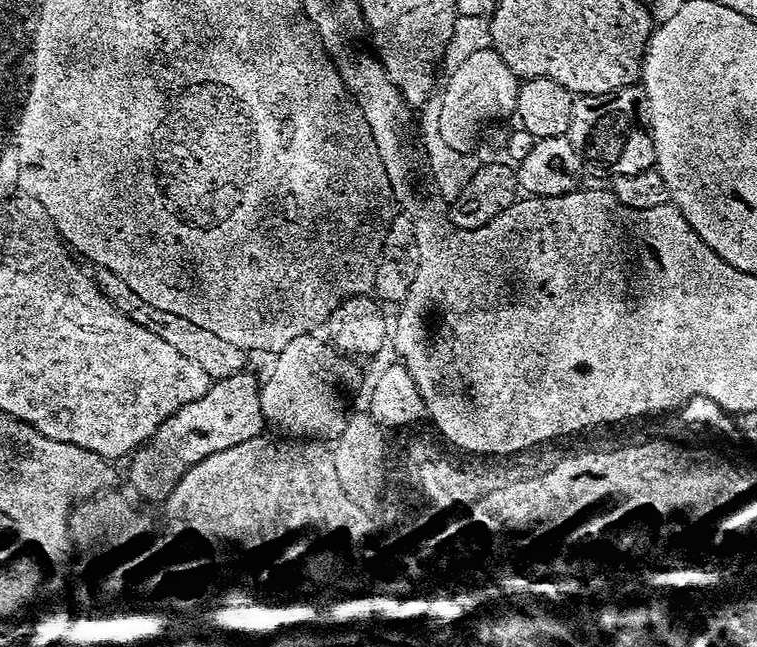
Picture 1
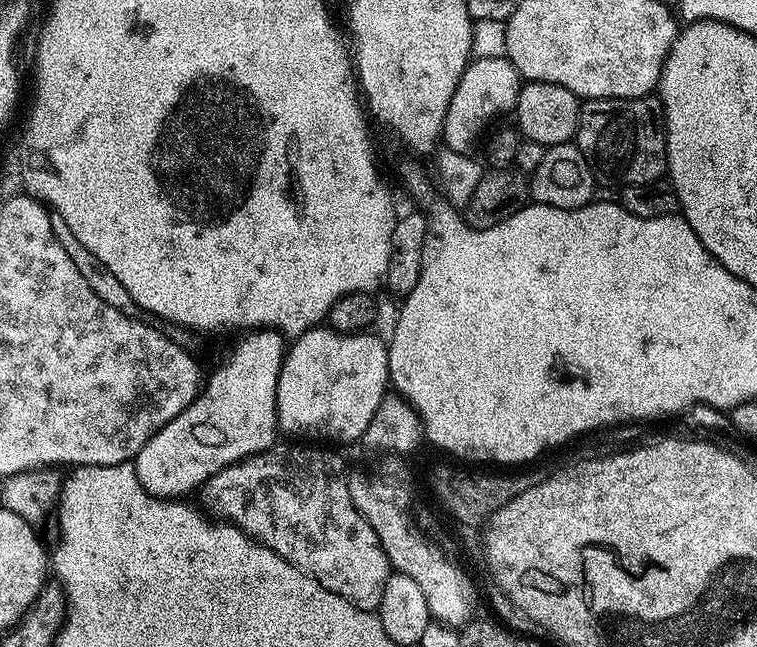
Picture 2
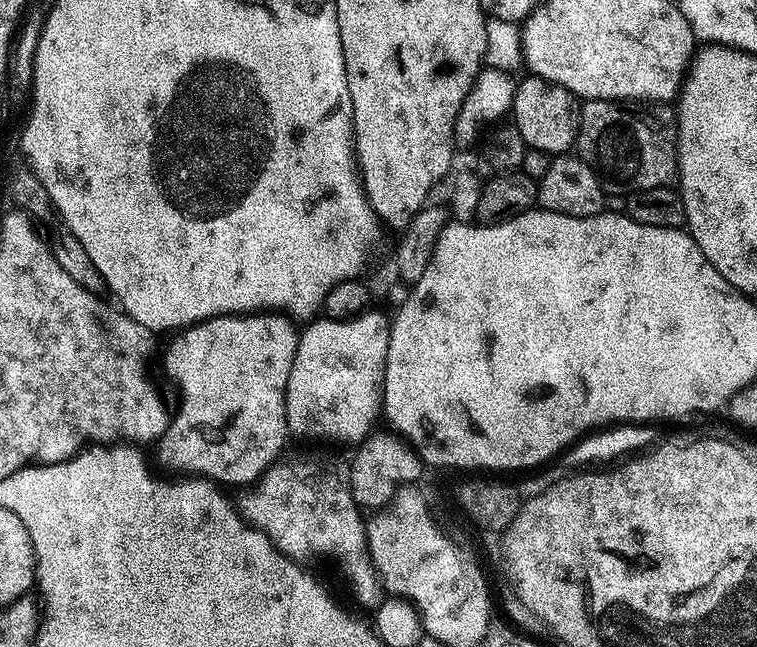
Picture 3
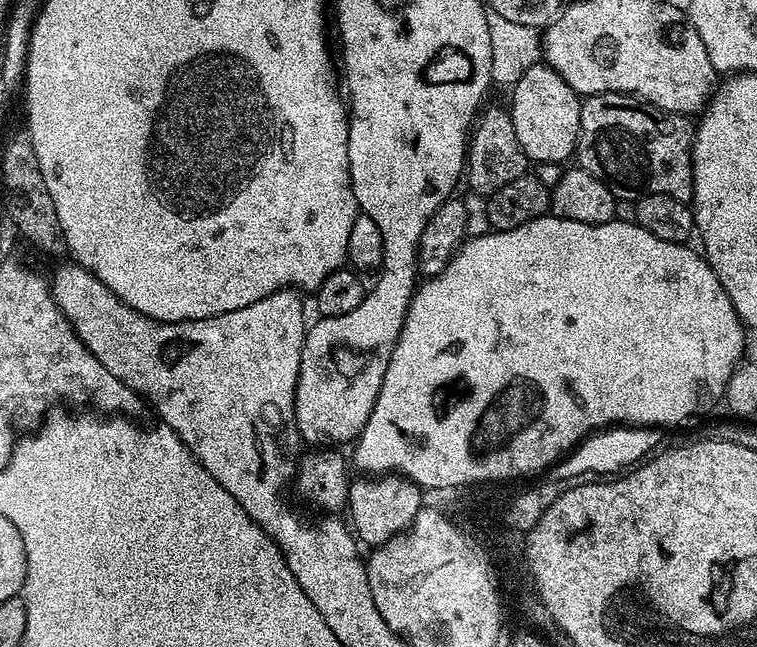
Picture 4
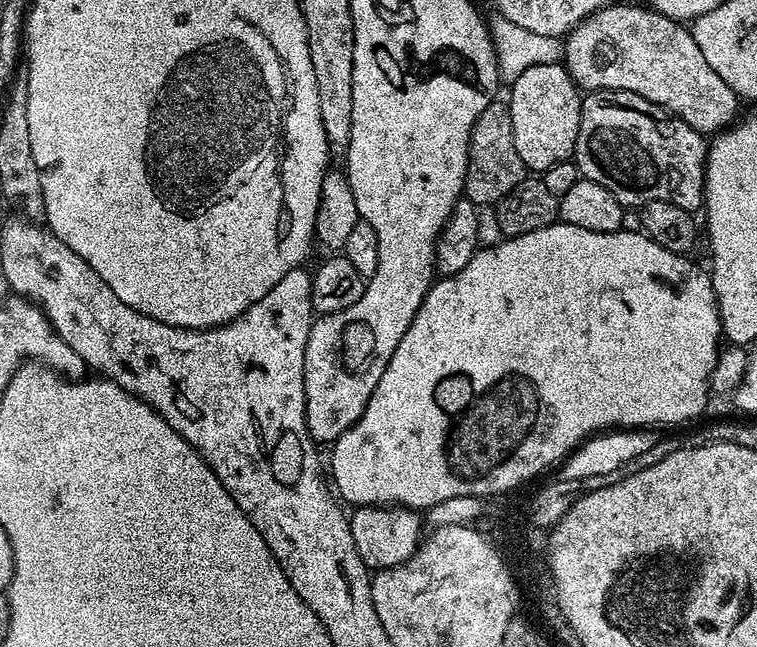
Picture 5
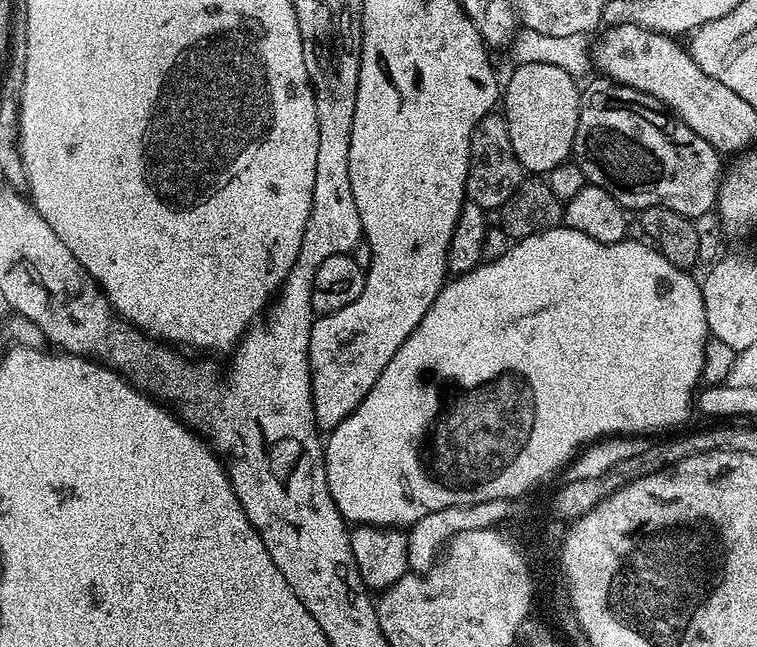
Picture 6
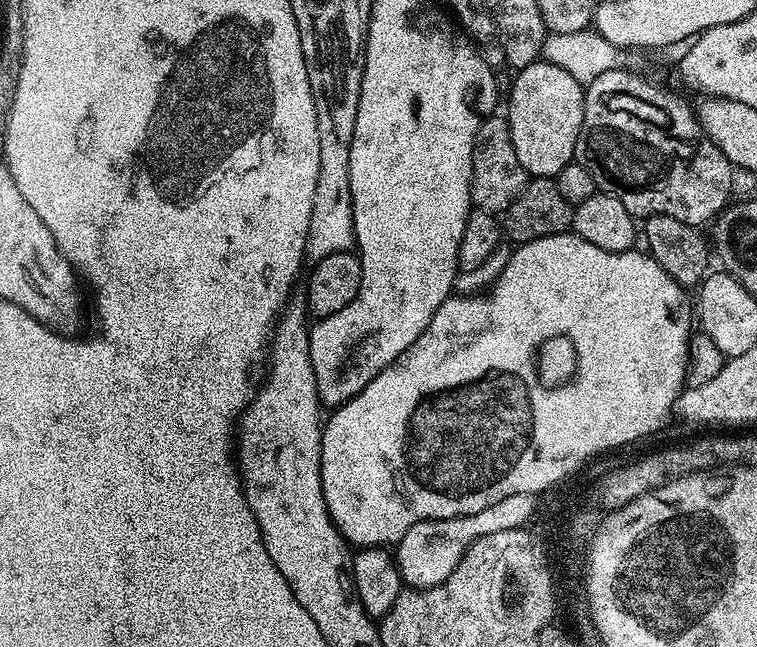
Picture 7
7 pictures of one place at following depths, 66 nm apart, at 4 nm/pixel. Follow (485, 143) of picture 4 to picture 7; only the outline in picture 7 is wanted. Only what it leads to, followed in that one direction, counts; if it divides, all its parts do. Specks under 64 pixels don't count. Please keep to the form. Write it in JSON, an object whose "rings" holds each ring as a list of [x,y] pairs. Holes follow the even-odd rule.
{"rings":[[[500,114],[485,116],[478,126],[472,151],[473,209],[493,214],[507,212],[529,179],[528,171],[522,166],[522,162],[518,162],[518,154],[514,154],[514,142],[507,119]]]}

